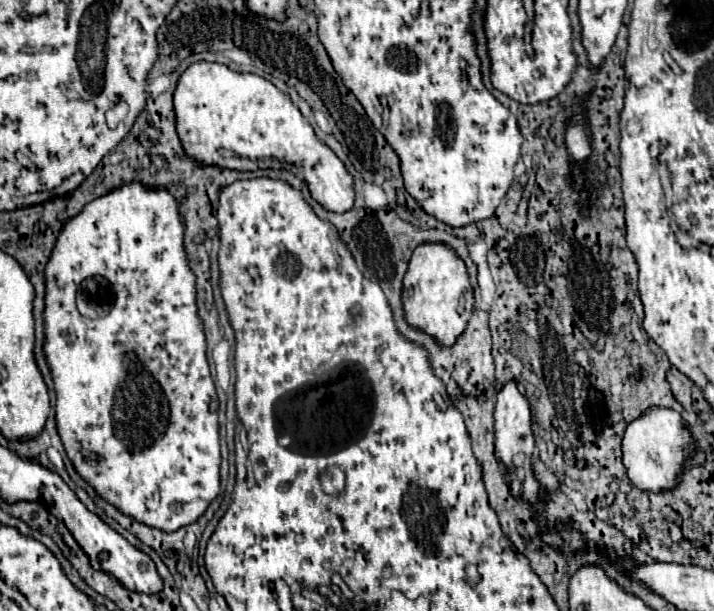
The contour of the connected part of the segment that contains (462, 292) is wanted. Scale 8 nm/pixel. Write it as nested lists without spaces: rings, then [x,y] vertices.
[[[423,242],[413,250],[403,280],[403,308],[407,322],[435,336],[443,346],[455,344],[473,314],[473,288],[465,262],[443,242]]]

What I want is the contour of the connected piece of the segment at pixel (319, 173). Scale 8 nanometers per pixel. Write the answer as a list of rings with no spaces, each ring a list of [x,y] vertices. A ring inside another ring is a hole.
[[[195,62],[179,78],[175,90],[177,134],[185,152],[201,164],[231,168],[231,158],[223,158],[219,148],[233,150],[239,158],[275,158],[279,168],[303,174],[311,196],[331,212],[347,212],[355,202],[355,182],[337,154],[323,144],[307,118],[271,80],[235,72],[217,62]]]

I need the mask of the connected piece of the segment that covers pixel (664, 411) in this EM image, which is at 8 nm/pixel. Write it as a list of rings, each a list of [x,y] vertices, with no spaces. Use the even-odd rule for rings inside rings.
[[[653,406],[639,418],[635,418],[627,426],[621,442],[623,466],[627,470],[627,476],[637,488],[645,492],[667,492],[677,488],[679,474],[685,468],[687,460],[695,456],[695,450],[697,442],[693,432],[685,424],[685,418],[677,410],[661,406]]]

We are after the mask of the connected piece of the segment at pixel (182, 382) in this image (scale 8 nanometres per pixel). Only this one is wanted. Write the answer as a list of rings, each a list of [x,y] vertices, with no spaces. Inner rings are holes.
[[[125,184],[125,188],[117,188],[109,192],[109,196],[99,196],[85,204],[85,208],[61,228],[57,236],[57,244],[49,256],[49,264],[45,264],[45,308],[43,308],[43,322],[45,322],[45,360],[51,370],[51,378],[55,384],[57,394],[57,430],[61,436],[63,446],[67,446],[67,458],[71,460],[77,474],[95,488],[95,492],[109,504],[113,504],[119,512],[133,516],[135,520],[159,528],[163,532],[175,532],[183,526],[189,526],[203,516],[209,504],[219,494],[219,420],[217,420],[217,392],[209,372],[207,362],[207,340],[203,332],[203,320],[197,314],[197,290],[195,290],[195,274],[189,268],[187,252],[183,246],[185,236],[185,220],[179,202],[173,198],[171,192],[163,188],[145,188],[145,184]],[[89,276],[105,276],[117,294],[113,310],[97,320],[89,320],[79,314],[75,306],[75,292],[77,286]]]

